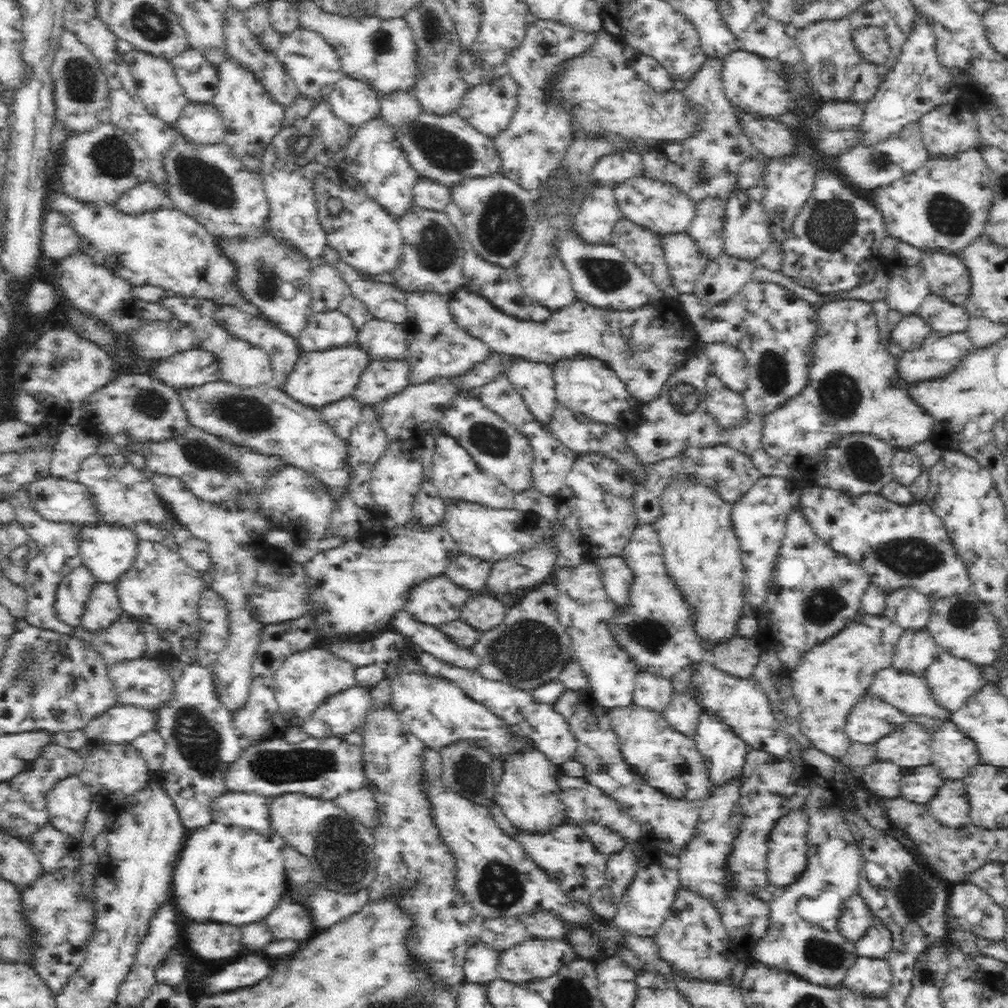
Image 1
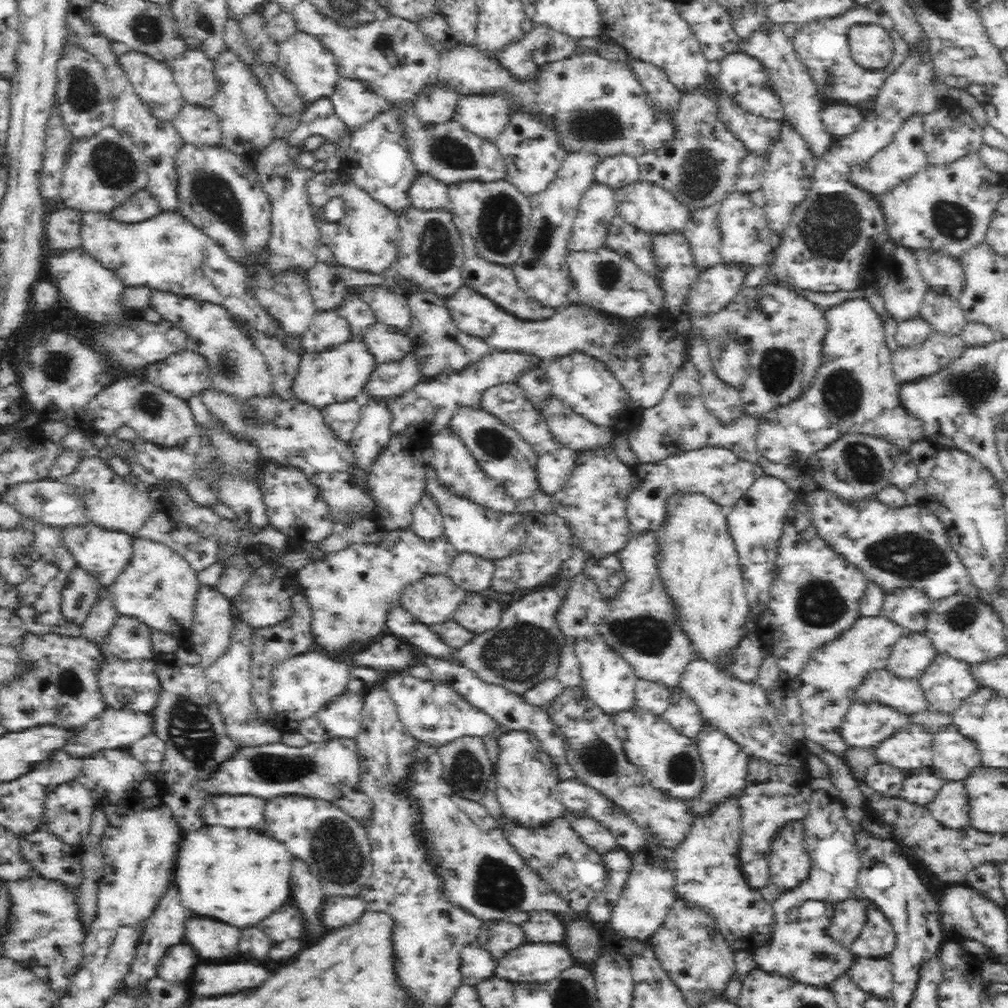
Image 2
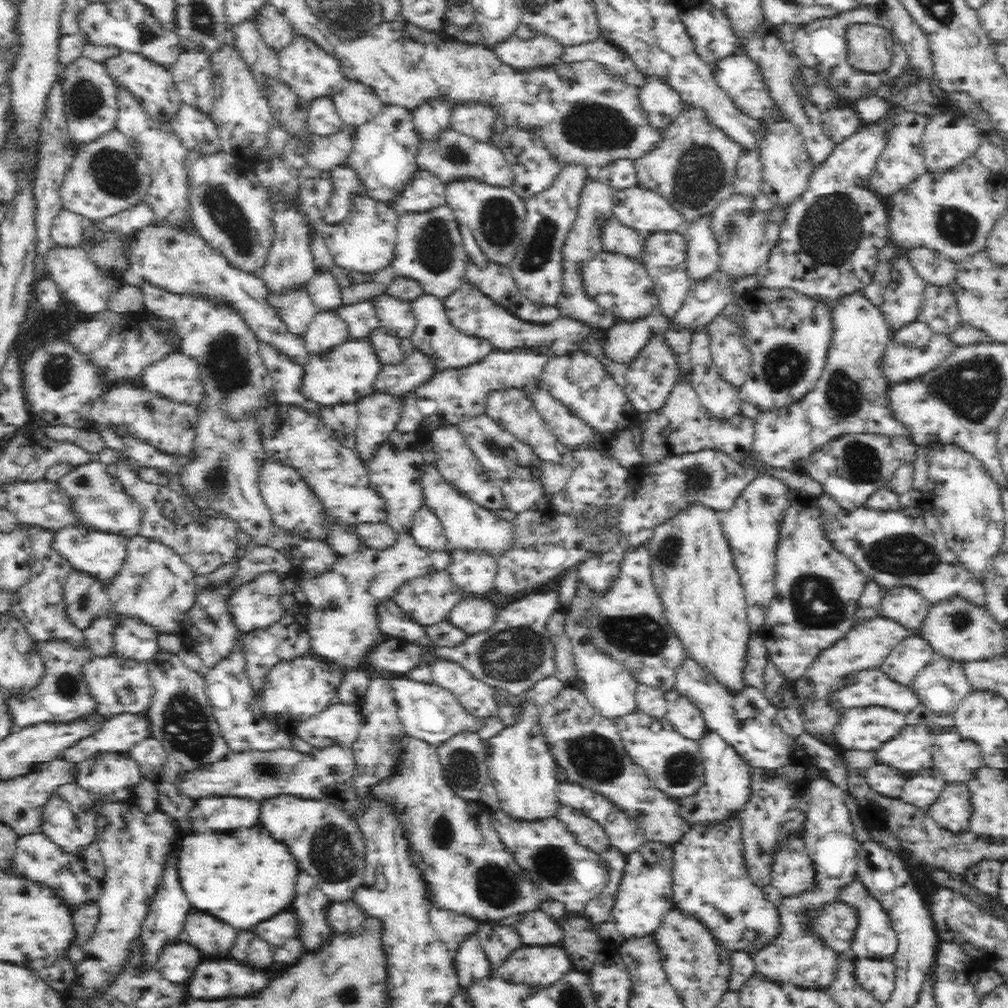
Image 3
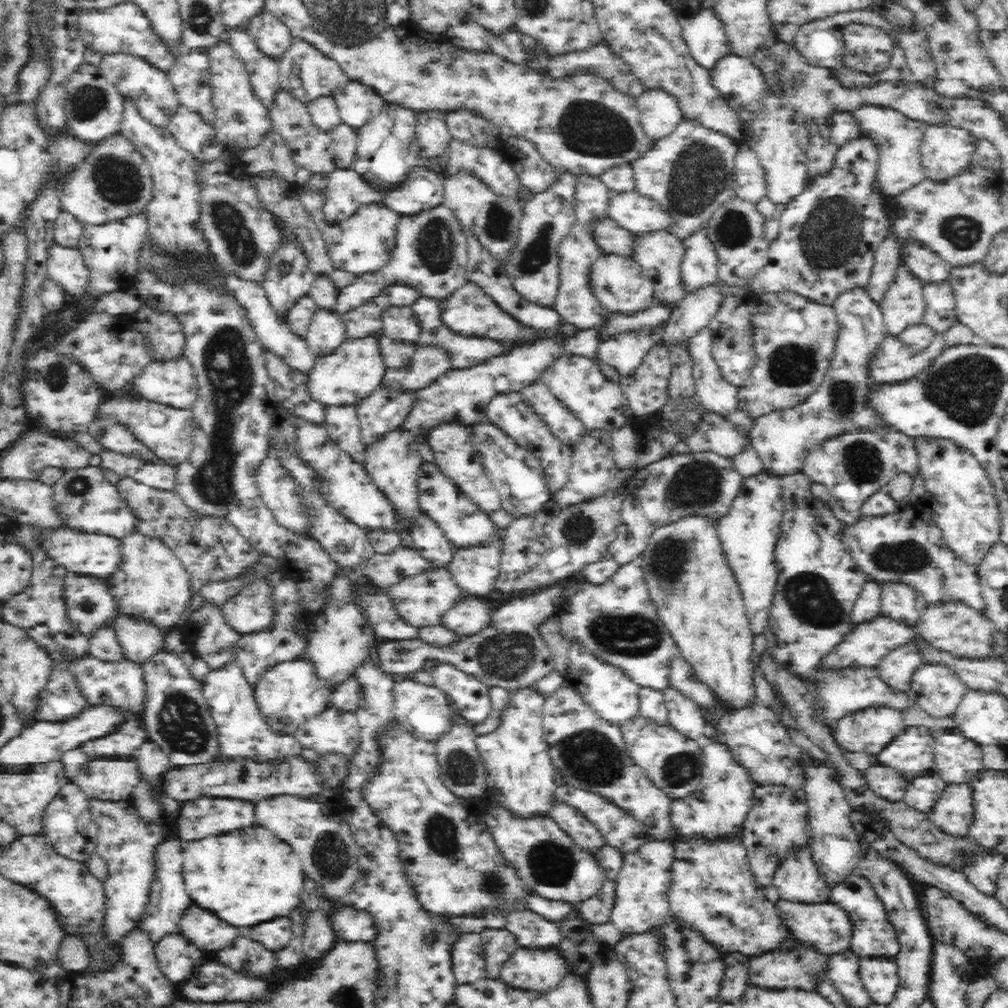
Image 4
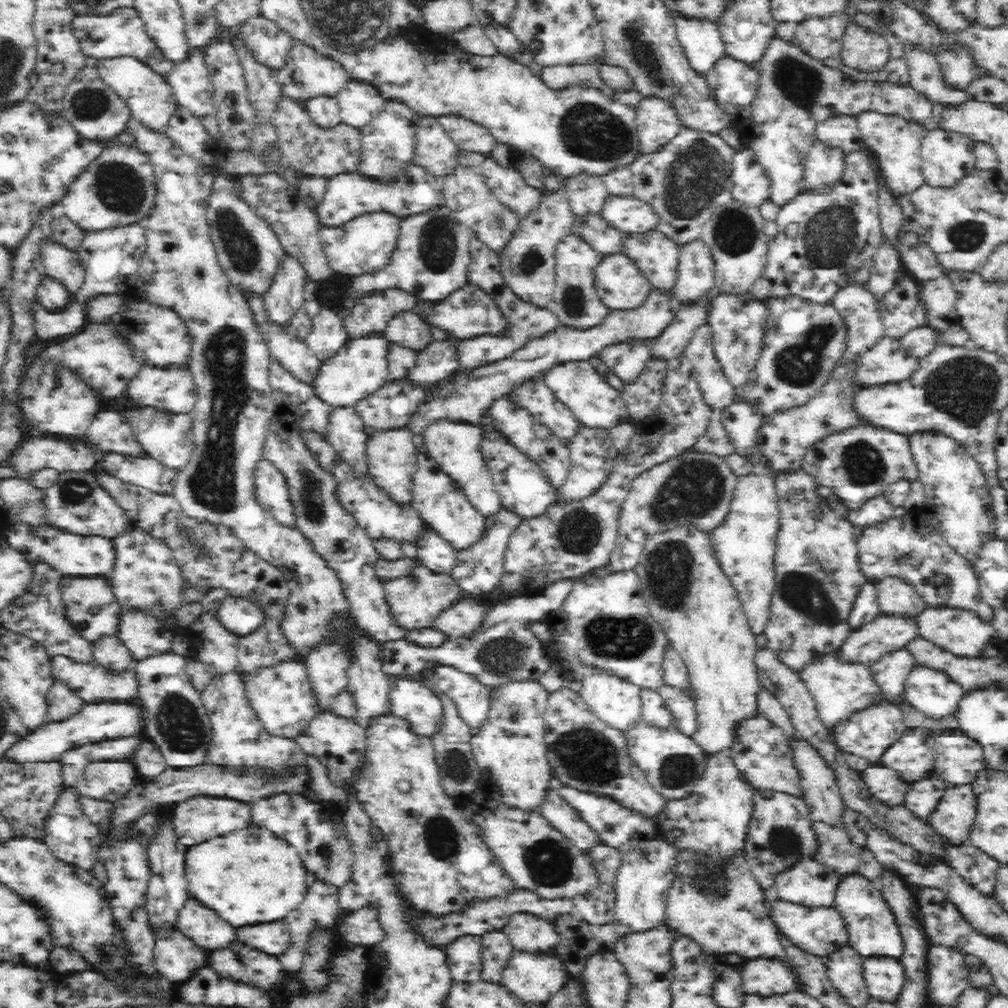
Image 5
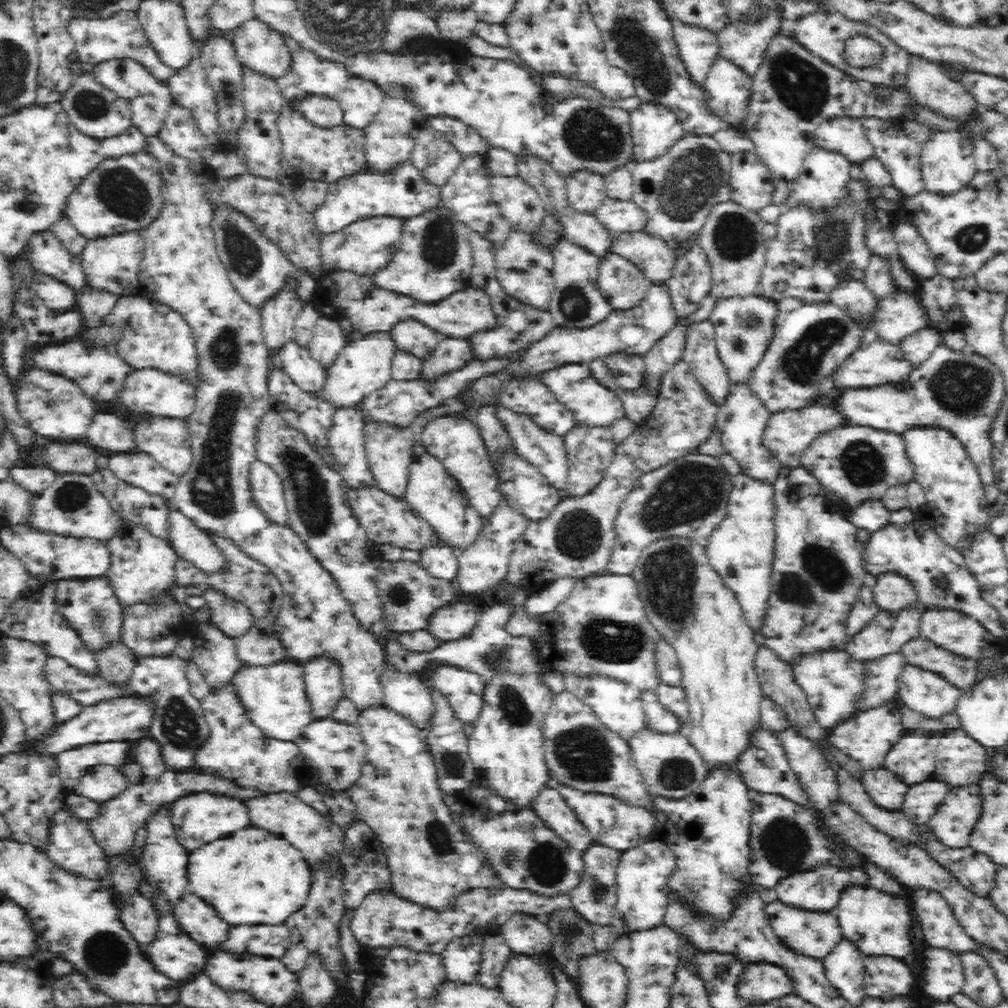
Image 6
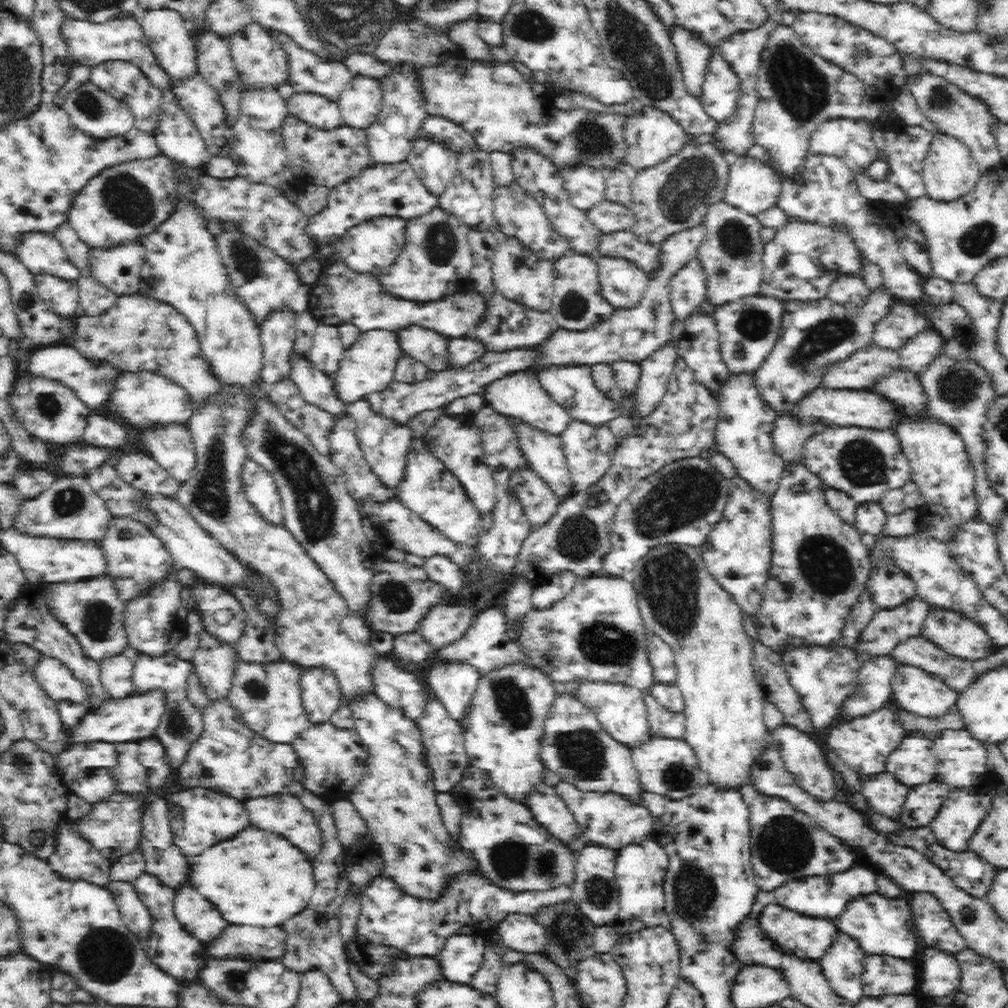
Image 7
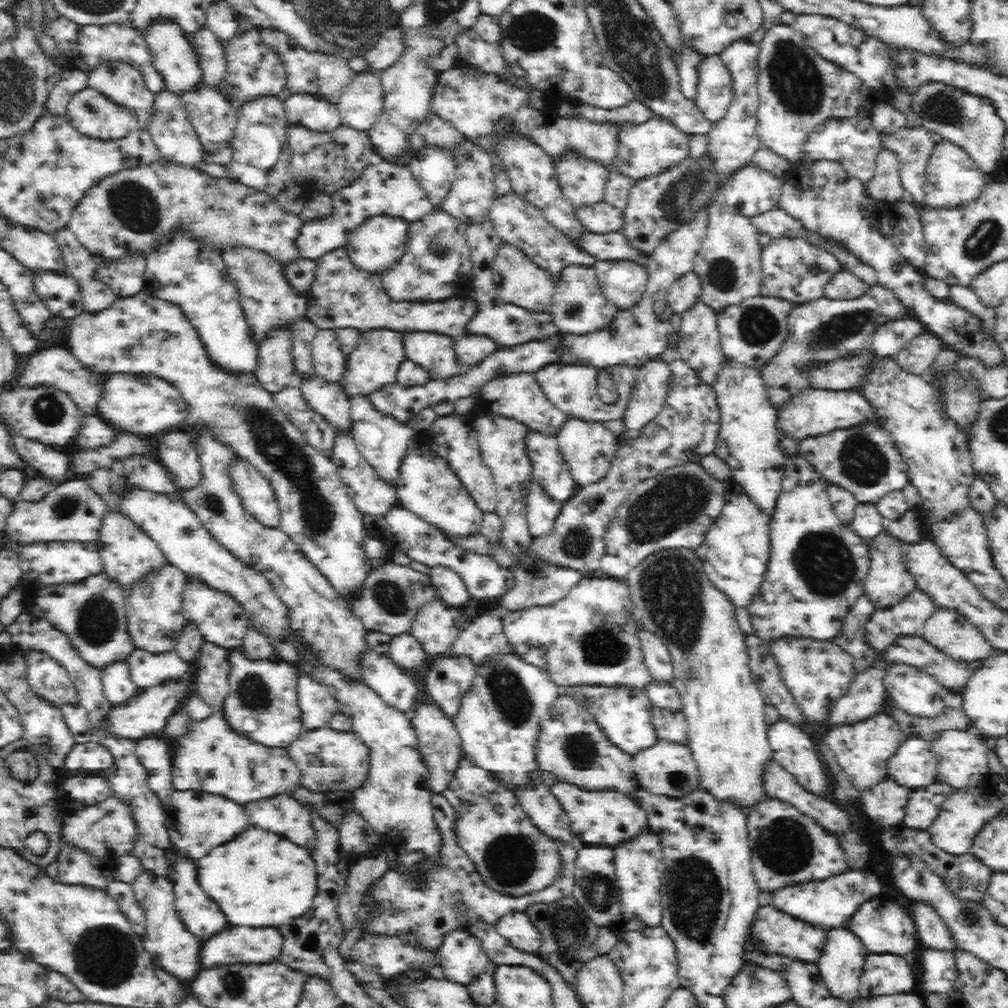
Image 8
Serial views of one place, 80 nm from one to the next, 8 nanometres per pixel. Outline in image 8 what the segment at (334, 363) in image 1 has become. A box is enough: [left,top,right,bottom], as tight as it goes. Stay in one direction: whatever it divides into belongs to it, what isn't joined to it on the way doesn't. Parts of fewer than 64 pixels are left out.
[338,329,405,398]

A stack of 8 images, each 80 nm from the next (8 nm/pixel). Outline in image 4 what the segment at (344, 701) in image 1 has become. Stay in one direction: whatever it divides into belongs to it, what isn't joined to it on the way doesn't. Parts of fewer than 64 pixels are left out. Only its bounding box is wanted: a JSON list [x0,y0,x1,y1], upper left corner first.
[292,706,360,760]

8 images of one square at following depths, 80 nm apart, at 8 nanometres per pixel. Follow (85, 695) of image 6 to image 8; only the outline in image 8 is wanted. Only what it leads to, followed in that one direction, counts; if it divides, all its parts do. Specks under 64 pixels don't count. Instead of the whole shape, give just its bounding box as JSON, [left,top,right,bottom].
[26,651,80,707]

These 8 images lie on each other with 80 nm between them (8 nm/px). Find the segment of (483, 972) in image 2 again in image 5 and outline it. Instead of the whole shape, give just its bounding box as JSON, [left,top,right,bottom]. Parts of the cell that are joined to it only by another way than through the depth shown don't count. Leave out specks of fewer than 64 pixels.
[447,935,482,983]

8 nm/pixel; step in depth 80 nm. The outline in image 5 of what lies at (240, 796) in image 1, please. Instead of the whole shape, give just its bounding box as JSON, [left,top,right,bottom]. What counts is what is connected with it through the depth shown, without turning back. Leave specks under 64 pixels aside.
[170,798,252,844]

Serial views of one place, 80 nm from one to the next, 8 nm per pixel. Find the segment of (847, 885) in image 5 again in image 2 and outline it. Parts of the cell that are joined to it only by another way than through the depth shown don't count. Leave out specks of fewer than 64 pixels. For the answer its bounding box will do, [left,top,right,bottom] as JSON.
[850,902,895,959]

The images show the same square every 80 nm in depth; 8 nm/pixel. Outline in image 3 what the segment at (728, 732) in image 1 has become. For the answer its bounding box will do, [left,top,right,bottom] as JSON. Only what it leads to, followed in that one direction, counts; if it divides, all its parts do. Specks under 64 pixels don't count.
[678,730,751,826]

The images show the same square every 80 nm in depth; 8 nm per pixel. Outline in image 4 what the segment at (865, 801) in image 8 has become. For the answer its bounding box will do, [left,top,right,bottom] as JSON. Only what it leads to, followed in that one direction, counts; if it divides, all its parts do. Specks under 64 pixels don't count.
[862,764,908,801]

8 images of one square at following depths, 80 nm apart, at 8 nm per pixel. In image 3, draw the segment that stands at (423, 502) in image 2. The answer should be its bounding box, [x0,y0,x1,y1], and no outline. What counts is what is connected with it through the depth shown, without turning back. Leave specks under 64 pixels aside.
[409,505,448,550]

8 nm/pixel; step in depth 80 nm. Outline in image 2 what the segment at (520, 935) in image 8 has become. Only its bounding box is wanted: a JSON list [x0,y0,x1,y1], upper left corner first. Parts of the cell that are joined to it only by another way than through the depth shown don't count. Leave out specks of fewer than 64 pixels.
[522,911,564,942]

